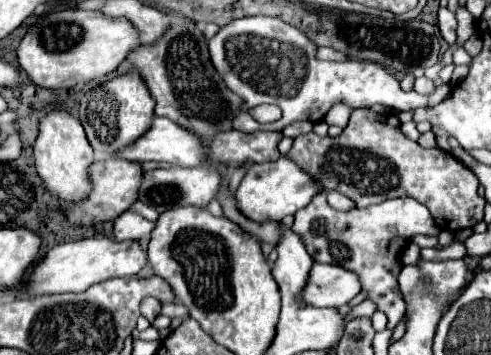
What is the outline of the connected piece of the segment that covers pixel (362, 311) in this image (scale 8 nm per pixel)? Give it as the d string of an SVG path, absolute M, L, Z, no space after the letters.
M364 300L362 304L358 304L358 306L354 306L352 308L352 312L346 316L346 320L350 320L350 318L354 318L354 314L358 314L358 316L372 316L376 312L376 304L372 302L372 300Z

